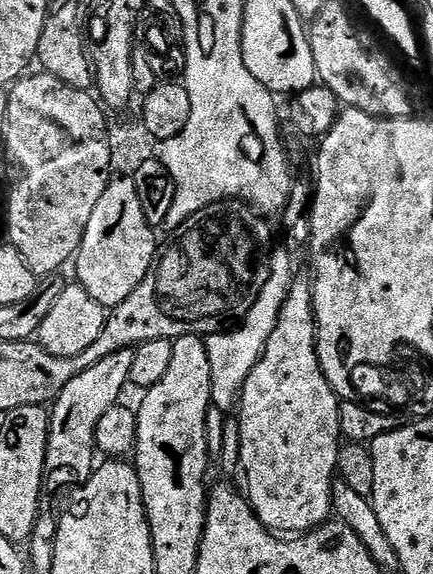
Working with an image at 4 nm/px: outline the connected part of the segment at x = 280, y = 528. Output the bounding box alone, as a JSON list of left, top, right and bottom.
[240,278,342,537]

